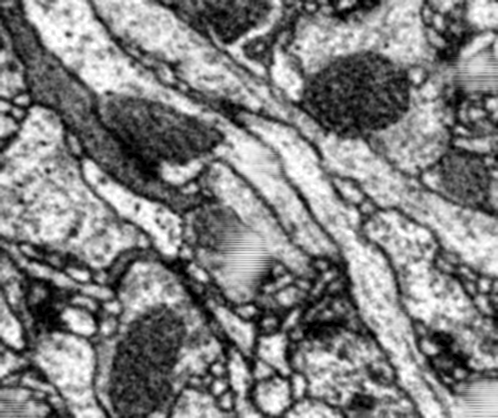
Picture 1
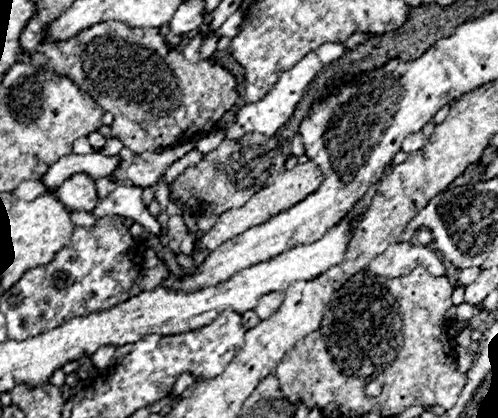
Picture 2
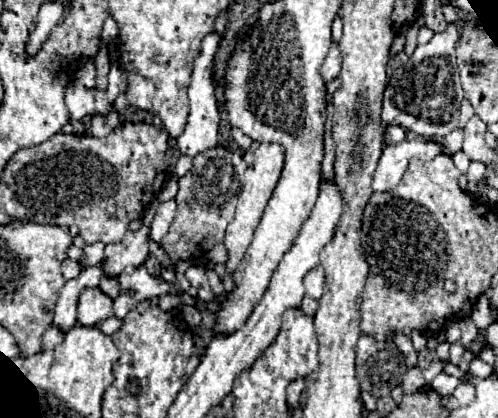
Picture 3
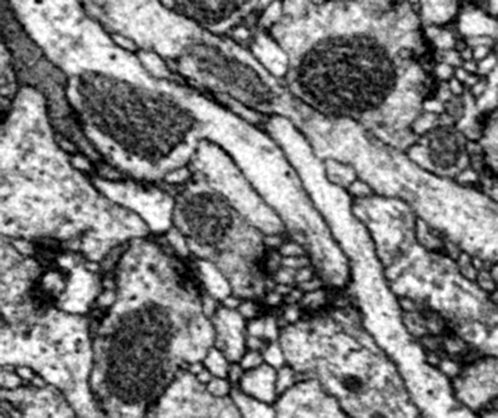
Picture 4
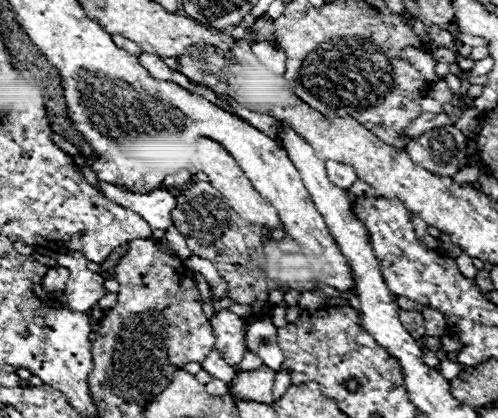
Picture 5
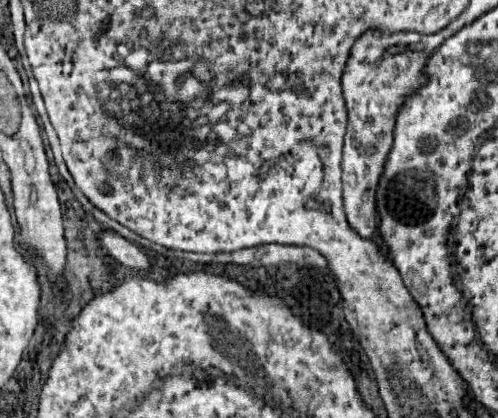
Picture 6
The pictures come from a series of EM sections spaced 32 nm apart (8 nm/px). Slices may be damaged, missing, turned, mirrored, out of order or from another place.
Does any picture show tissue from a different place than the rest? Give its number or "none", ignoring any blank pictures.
6

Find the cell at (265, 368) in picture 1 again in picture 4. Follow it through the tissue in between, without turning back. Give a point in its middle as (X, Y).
(252, 360)

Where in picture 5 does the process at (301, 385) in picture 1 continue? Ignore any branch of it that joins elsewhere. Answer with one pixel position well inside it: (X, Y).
(282, 383)

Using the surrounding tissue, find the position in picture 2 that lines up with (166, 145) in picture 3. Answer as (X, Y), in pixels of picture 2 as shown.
(232, 105)

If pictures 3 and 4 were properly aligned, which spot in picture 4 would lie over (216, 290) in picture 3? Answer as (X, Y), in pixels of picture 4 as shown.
(302, 264)

